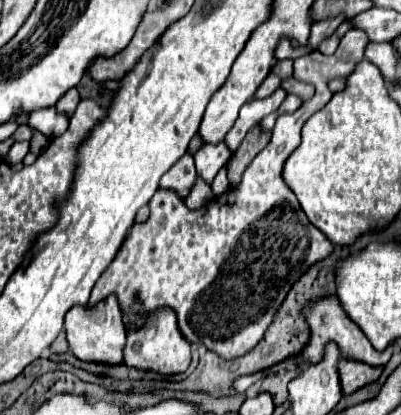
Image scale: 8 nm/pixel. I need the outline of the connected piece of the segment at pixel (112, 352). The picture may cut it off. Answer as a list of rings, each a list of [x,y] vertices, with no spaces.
[[[114,296],[102,300],[94,308],[86,308],[86,306],[72,308],[66,314],[64,328],[66,328],[68,346],[78,360],[98,362],[98,364],[108,364],[108,366],[116,366],[116,364],[124,362],[122,350],[126,344],[126,334],[124,334],[124,326],[122,326],[122,312],[120,312],[118,300]]]

